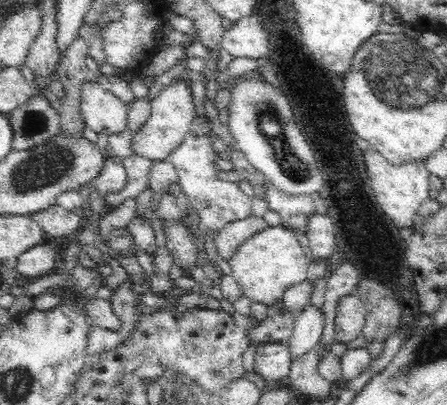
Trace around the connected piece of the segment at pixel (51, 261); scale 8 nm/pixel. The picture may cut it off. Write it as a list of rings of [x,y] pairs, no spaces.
[[[37,245],[18,257],[16,272],[26,277],[44,277],[56,271],[56,255],[49,245]]]

